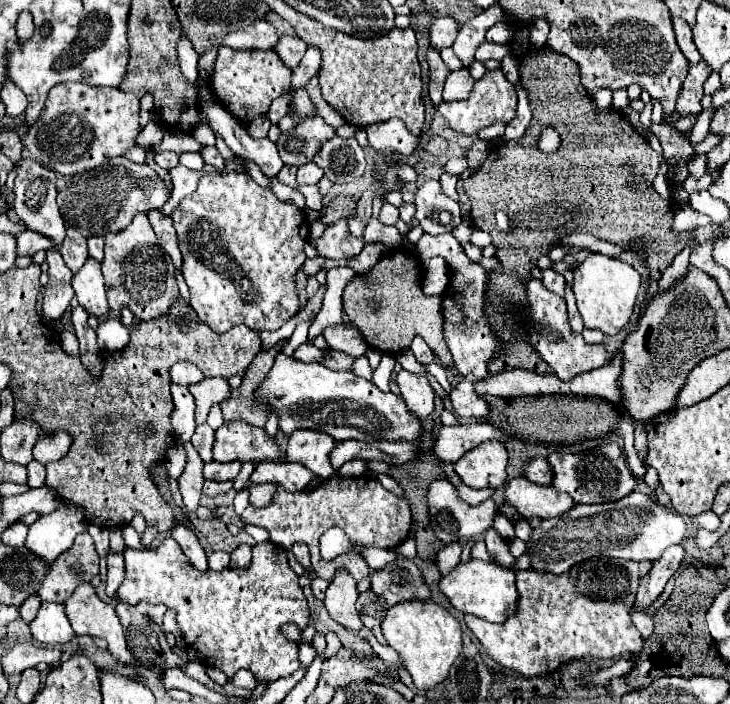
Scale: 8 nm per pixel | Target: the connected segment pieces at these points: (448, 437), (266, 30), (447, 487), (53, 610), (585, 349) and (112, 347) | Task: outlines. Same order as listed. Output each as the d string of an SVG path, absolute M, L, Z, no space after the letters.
M491 424L441 426L433 432L433 456L445 462L457 462L467 450L485 440L505 442L507 436L503 436L503 432L499 432Z
M257 20L251 26L229 32L223 40L225 46L235 50L269 50L279 42L275 26L267 20Z
M435 480L427 492L427 502L429 502L429 520L431 520L431 528L437 536L437 540L441 540L443 544L455 542L459 538L473 538L483 534L485 530L491 528L493 518L497 514L497 506L495 502L489 498L485 502L481 502L479 506L469 506L465 504L459 496L453 484L449 484L447 480Z
M43 602L39 614L29 624L31 634L41 644L65 644L75 638L75 632L65 616L63 604Z
M531 278L527 284L527 294L529 294L529 306L525 308L527 320L531 322L531 344L533 348L543 356L543 360L555 370L555 374L561 380L571 380L581 372L587 372L591 368L603 366L607 364L607 350L605 346L597 344L591 346L583 340L583 336L575 334L569 326L567 320L567 308L565 308L565 300L553 292L549 292L541 280Z
M103 320L97 328L97 344L101 352L119 352L131 340L131 334L119 320Z

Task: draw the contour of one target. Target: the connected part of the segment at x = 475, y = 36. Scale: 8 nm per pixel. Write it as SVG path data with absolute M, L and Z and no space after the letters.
M493 4L489 10L483 10L479 16L471 18L457 34L457 40L453 44L453 52L459 56L459 60L469 66L473 62L473 54L475 54L475 48L485 40L485 32L487 28L491 28L493 24L501 22L505 16L503 16L503 10L499 4Z

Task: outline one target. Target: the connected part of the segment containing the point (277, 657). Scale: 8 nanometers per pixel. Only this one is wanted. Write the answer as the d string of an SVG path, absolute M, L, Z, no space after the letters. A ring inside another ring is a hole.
M171 536L163 538L163 542L147 550L125 548L123 556L127 574L117 590L117 596L129 606L137 606L139 602L149 600L149 602L163 602L167 608L175 610L177 626L183 634L185 644L199 654L199 660L205 666L219 668L227 676L227 680L231 680L237 670L249 670L255 676L257 684L289 676L291 672L295 672L295 668L299 668L301 640L289 640L283 634L281 626L295 624L299 630L305 630L309 626L309 608L299 588L299 578L287 564L287 552L277 544L273 542L257 544L253 546L253 560L247 568L241 570L225 568L219 572L215 570L199 572L197 568L193 568L193 564L187 562L179 544Z

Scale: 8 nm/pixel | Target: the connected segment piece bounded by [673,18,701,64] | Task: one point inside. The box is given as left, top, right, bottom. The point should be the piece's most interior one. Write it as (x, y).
(682, 31)

